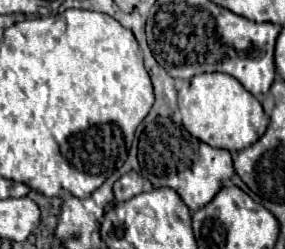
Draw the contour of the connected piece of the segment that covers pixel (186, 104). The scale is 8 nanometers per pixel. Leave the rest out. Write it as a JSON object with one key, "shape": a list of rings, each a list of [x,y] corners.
{"shape":[[[222,72],[198,74],[178,92],[178,108],[184,128],[198,140],[224,150],[244,150],[252,146],[266,130],[268,118],[262,104],[232,76]]]}

